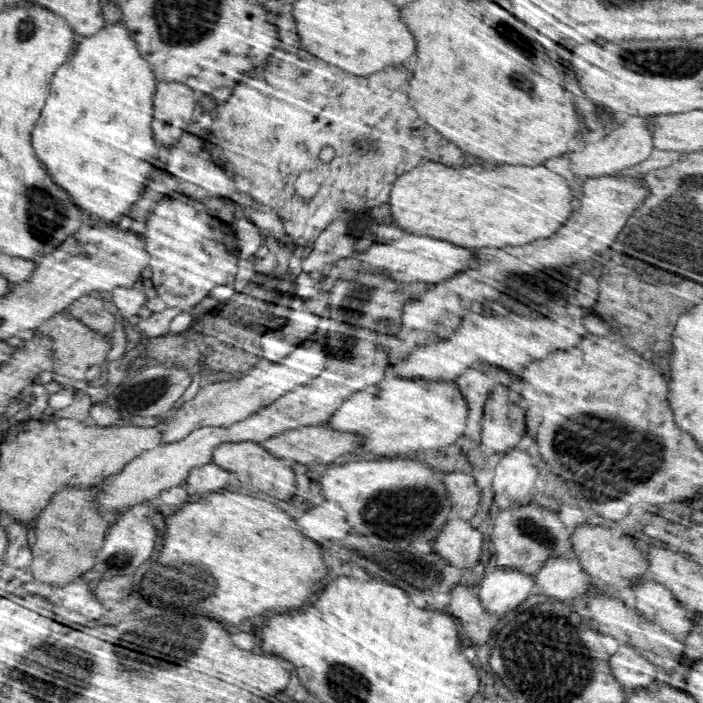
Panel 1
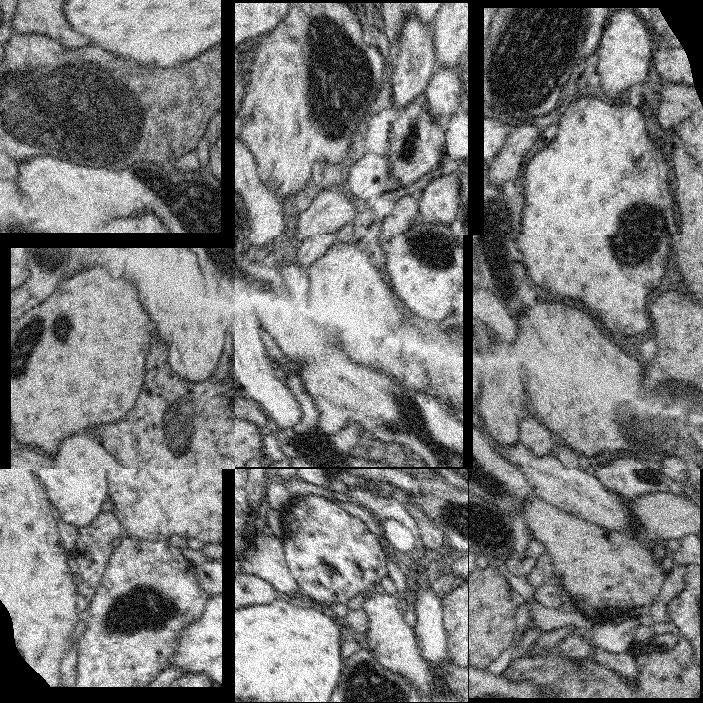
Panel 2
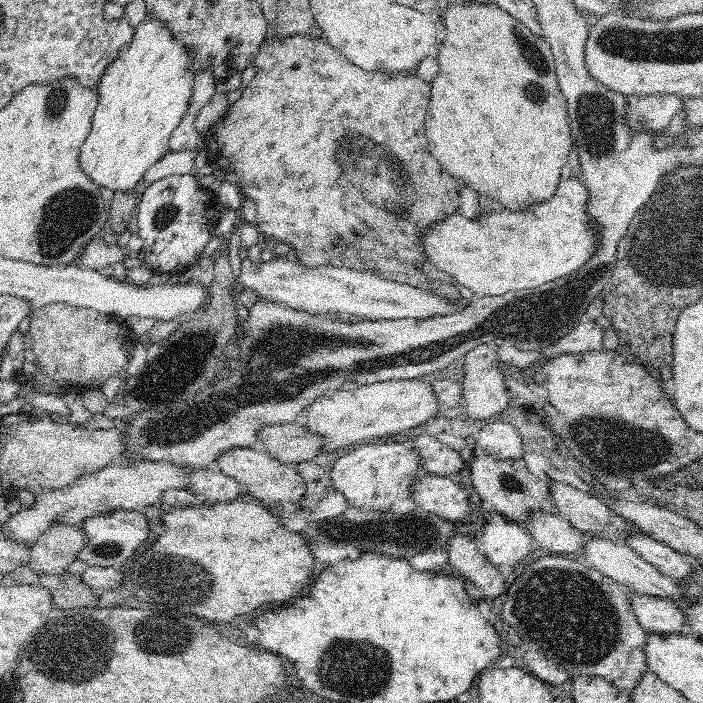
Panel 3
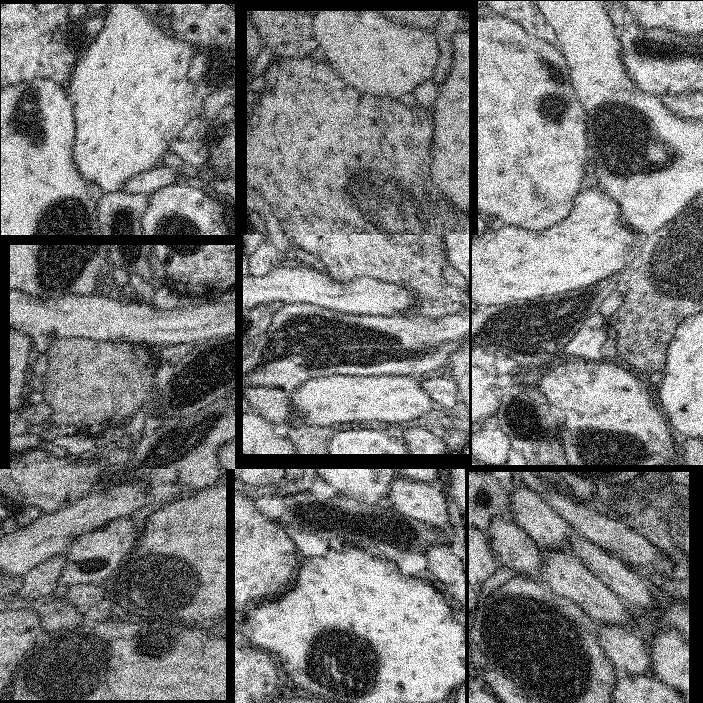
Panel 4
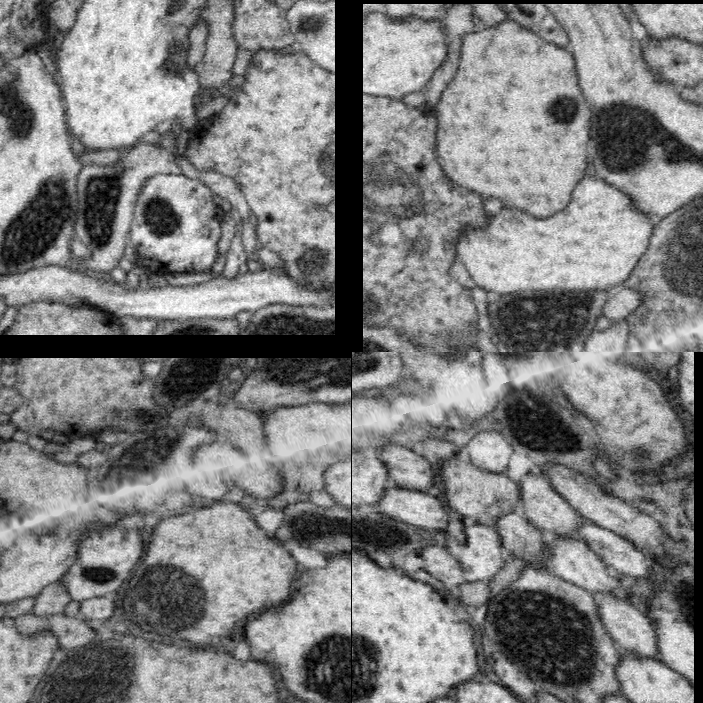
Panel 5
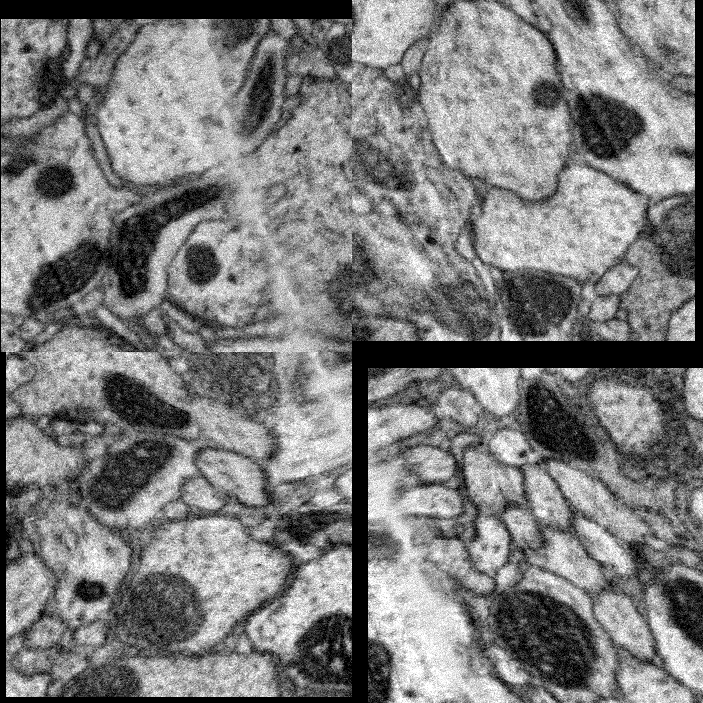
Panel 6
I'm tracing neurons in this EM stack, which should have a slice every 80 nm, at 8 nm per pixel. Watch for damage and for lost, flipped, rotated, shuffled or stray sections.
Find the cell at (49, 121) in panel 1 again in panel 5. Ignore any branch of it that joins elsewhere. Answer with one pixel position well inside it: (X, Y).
(123, 69)

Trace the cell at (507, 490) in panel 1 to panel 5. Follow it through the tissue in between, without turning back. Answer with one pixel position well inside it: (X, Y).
(490, 451)

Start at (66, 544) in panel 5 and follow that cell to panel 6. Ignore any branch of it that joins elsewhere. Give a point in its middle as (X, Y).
(21, 593)

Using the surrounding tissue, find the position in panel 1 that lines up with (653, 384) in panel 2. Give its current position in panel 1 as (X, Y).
(202, 631)

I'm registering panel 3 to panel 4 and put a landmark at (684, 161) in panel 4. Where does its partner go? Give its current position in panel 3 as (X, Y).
(659, 150)

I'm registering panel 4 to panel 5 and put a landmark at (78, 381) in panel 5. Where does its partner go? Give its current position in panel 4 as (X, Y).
(102, 390)

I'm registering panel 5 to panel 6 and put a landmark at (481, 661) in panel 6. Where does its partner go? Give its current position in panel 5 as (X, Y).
(483, 668)

